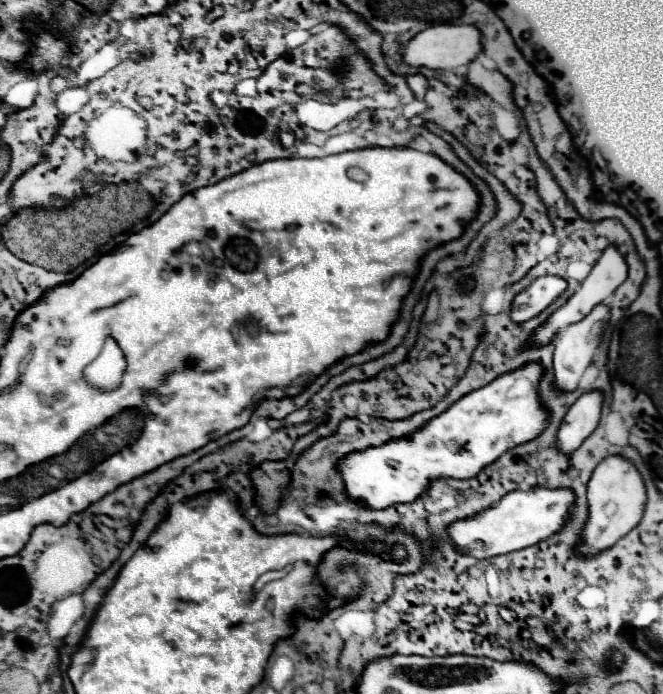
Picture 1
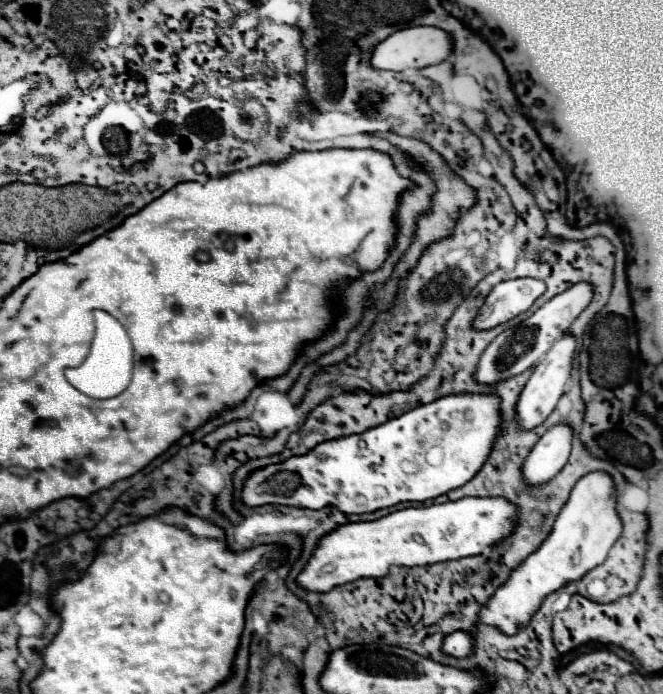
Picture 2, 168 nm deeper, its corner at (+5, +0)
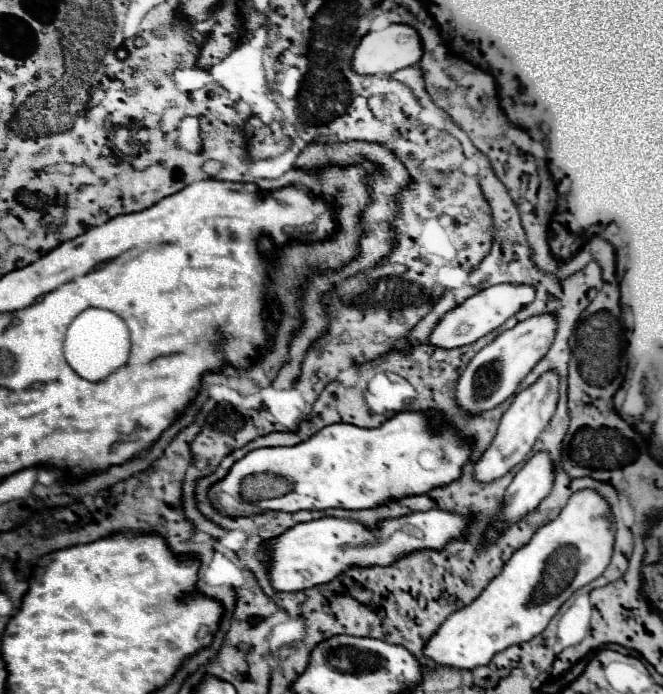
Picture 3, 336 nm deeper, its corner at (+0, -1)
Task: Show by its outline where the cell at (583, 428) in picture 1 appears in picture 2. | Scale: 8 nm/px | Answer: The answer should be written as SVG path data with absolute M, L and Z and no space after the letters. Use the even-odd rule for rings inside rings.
M567 423L553 425L537 441L523 465L525 483L541 485L551 481L567 463L573 443L573 427Z

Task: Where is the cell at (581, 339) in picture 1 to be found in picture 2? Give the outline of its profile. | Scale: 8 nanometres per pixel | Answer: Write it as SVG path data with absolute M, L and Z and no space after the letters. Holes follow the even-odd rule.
M571 333L561 335L553 343L553 347L545 353L545 357L539 361L539 365L533 369L531 379L527 381L523 393L521 393L519 401L517 401L517 421L519 421L519 425L523 429L533 429L533 427L541 425L551 415L551 411L557 407L557 401L565 393L565 385L567 385L567 381L571 377L575 347L577 347L575 335L571 335Z

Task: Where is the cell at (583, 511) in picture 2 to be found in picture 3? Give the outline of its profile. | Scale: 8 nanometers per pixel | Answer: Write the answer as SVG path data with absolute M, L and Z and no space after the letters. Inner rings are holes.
M580 490L570 496L568 504L562 508L562 512L548 524L540 526L528 544L518 548L510 560L504 564L502 572L490 580L490 584L482 590L482 594L466 604L464 608L452 612L440 628L428 638L424 646L424 656L432 658L440 666L450 666L458 670L474 670L478 666L490 664L492 656L500 650L506 650L508 646L532 640L554 618L554 614L560 610L560 606L582 586L598 578L606 566L610 564L614 548L614 522L608 502L596 494L594 490Z

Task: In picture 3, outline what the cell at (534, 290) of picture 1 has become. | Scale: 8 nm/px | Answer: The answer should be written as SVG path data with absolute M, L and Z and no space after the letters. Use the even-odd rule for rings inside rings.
M496 284L496 286L484 288L484 290L476 292L474 296L466 298L462 304L454 306L452 310L448 310L440 318L440 322L434 326L434 330L430 332L428 340L430 340L432 346L446 348L446 350L472 344L478 338L486 336L488 332L500 328L510 316L514 316L520 308L524 308L532 300L534 300L534 288L526 286L526 284L520 284L520 286L514 286L514 284Z

